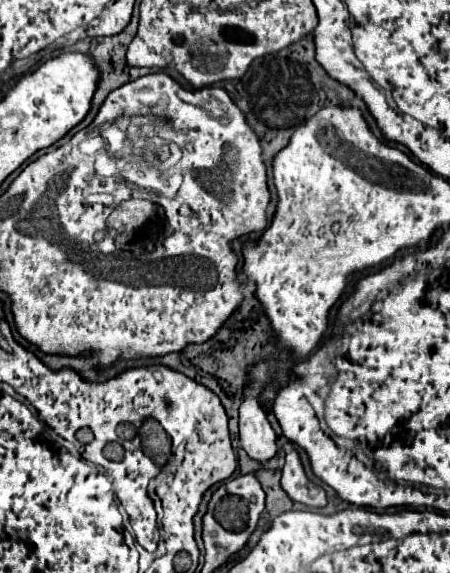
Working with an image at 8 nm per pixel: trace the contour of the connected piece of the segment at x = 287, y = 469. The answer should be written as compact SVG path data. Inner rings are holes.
M289 451L285 455L285 465L283 465L283 477L281 485L287 491L287 495L293 501L299 501L309 507L323 507L327 503L325 489L313 481L309 481L301 457L297 451Z

